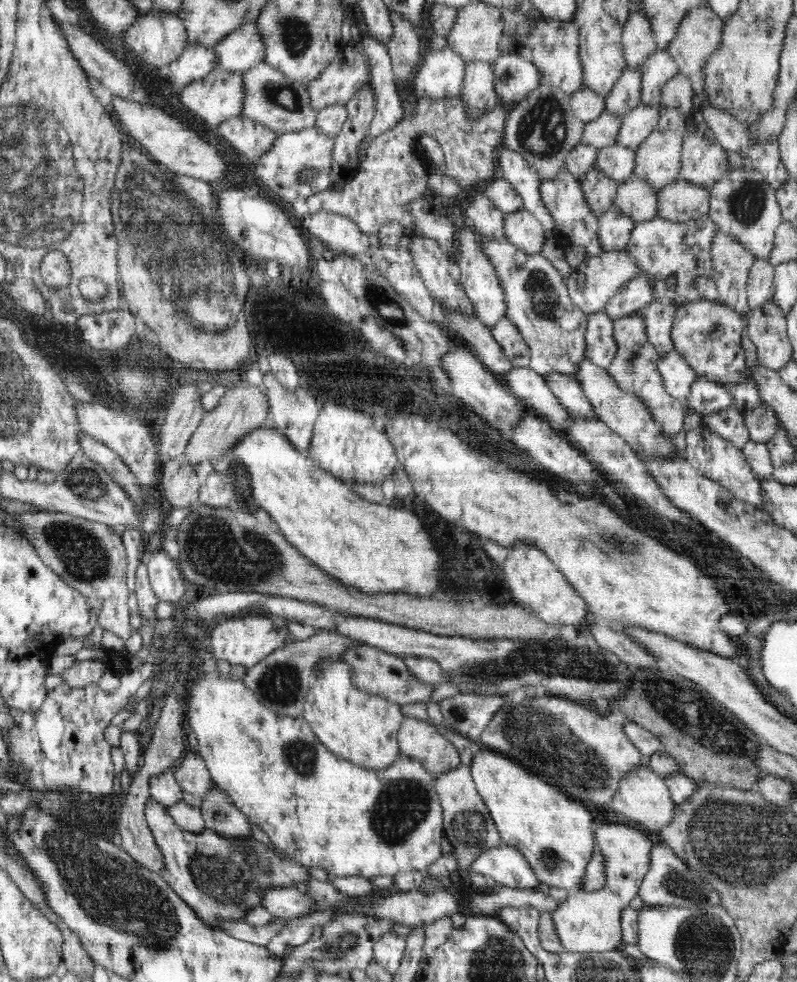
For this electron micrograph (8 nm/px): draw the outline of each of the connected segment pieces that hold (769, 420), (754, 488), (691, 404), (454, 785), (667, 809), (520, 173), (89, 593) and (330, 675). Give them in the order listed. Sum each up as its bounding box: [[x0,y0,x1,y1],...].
[[744,399,780,443],[685,425,765,510],[687,379,733,416],[433,766,501,871],[608,765,676,836],[497,144,555,237],[16,510,132,640],[302,658,406,772]]

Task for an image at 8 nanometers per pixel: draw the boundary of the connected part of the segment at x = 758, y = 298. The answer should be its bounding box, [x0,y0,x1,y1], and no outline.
[747,258,774,310]

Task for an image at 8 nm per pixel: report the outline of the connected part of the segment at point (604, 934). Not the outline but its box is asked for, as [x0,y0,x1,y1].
[552,824,654,953]

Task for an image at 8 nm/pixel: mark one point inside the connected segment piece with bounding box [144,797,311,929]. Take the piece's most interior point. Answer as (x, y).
(221, 878)

